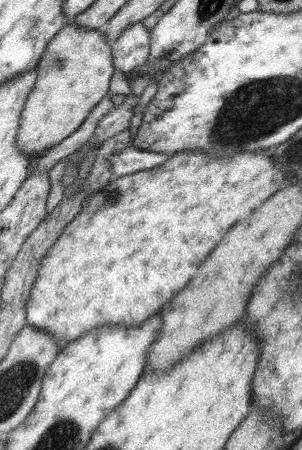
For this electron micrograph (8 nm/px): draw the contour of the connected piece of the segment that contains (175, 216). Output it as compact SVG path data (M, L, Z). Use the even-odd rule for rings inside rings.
M182 150L169 156L160 167L111 181L90 196L86 206L66 224L60 237L42 256L24 306L26 325L52 334L57 341L68 340L69 343L104 324L138 326L154 316L154 312L170 300L170 294L174 296L184 288L184 282L196 274L202 262L200 258L210 254L226 230L280 188L282 172L274 168L264 152L242 152L226 162L222 158Z

